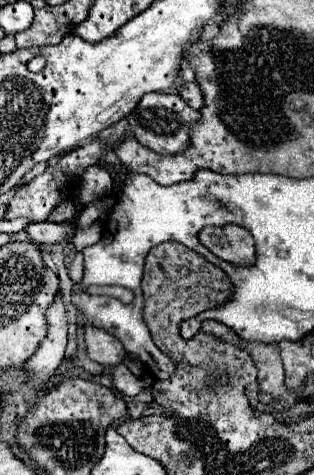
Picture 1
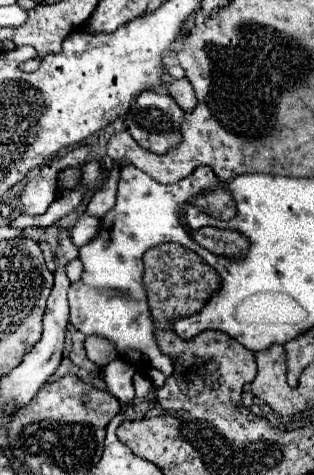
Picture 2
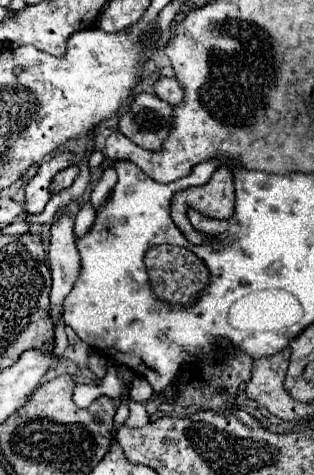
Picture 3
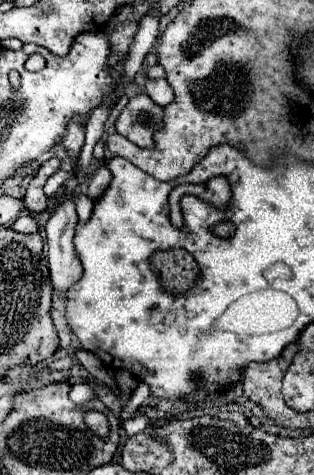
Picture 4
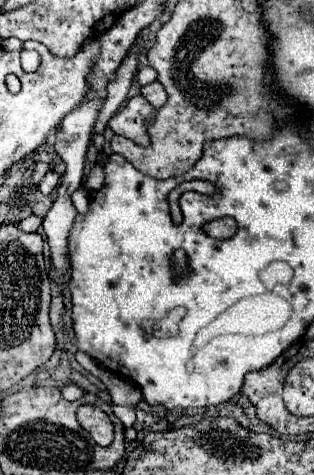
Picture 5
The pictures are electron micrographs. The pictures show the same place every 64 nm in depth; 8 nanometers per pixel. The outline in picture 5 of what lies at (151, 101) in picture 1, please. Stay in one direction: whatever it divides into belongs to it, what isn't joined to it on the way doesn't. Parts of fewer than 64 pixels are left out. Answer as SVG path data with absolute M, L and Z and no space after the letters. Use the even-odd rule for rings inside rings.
M134 96L126 102L124 108L120 108L118 114L114 114L108 120L108 128L112 128L114 134L126 136L128 140L148 146L150 138L146 132L146 124L154 118L154 106L146 102L144 96Z

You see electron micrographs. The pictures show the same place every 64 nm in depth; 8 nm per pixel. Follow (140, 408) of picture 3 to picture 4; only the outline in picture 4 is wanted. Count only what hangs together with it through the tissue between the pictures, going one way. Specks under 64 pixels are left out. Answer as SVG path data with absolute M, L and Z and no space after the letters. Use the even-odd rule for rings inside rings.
M134 416L132 420L124 422L124 430L126 430L126 434L128 434L128 436L140 434L146 426L148 426L148 422L146 422L146 418L142 418L142 416Z

